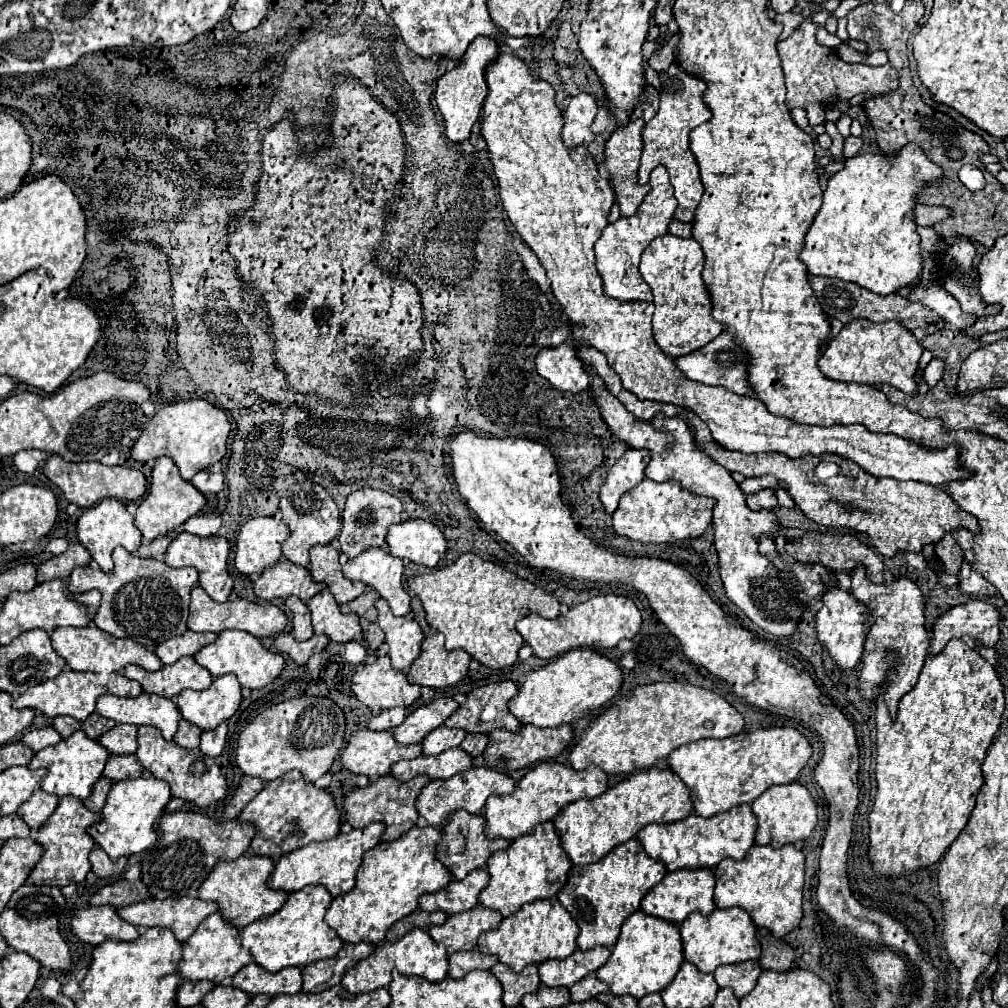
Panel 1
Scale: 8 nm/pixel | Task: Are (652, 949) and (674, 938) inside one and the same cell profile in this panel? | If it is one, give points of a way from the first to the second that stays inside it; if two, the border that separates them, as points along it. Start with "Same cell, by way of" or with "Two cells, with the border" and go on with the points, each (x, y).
Same cell, by way of (662, 944), (670, 942)

